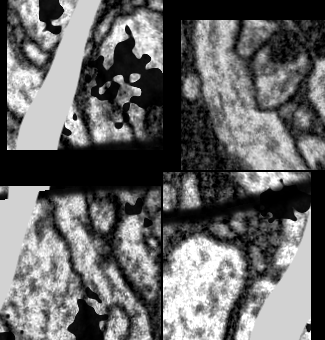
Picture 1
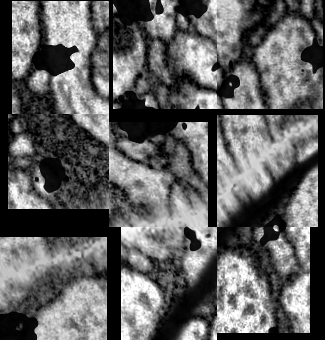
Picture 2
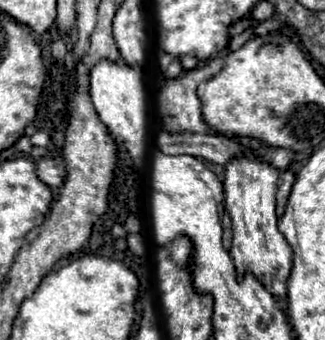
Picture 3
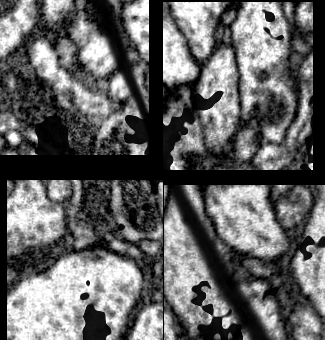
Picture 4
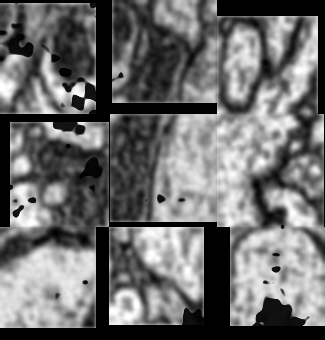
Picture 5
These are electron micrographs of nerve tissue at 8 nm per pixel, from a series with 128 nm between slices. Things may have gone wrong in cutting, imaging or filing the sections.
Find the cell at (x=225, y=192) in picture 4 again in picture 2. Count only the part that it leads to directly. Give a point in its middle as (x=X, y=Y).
(x=199, y=128)

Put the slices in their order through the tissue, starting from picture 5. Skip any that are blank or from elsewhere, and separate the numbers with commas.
5, 4, 2, 1, 3

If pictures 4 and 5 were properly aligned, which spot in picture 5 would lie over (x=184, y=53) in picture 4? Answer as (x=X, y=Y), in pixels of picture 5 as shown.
(x=210, y=33)

